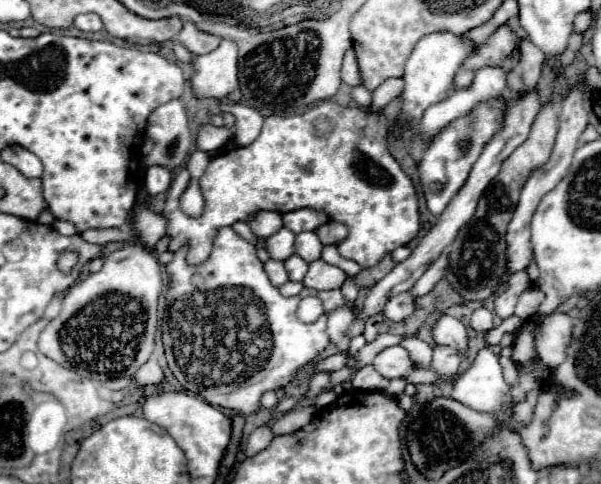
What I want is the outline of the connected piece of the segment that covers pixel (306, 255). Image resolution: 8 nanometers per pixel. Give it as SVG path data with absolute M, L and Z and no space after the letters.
M302 231L296 235L296 255L300 255L304 261L312 263L320 259L322 243L316 235L316 231Z

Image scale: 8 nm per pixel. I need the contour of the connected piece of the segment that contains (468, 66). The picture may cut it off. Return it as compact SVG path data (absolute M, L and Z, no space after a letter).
M506 25L498 27L498 31L484 45L478 45L476 51L462 63L460 71L454 77L454 87L456 89L468 87L472 83L474 71L480 67L486 67L486 65L508 67L510 63L508 59L516 47L518 47L518 39L510 31L510 27Z

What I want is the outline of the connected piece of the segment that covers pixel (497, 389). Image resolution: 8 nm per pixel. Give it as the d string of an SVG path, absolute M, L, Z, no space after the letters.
M480 349L472 367L452 379L452 397L456 401L472 407L474 411L484 411L484 413L496 415L496 413L504 413L504 409L508 409L508 411L512 411L512 419L516 423L528 425L532 421L532 413L534 413L534 407L536 407L536 401L538 401L538 391L532 391L522 401L516 401L510 395L510 387L502 377L502 367L498 363L498 357L488 349Z

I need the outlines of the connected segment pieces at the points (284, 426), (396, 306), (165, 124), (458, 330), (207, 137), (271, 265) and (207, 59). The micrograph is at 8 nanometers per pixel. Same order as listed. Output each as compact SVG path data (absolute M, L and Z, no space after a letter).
M302 407L302 409L294 409L288 415L284 415L282 419L278 419L272 425L274 435L288 435L294 433L298 429L302 429L304 425L308 425L308 421L312 421L314 415L310 415L310 407Z
M410 291L406 293L400 293L396 297L390 297L386 307L384 307L384 315L390 319L390 321L404 321L408 319L412 313L416 311L416 303L414 303L414 297Z
M172 99L160 105L148 119L146 135L154 141L150 163L166 167L168 171L178 169L186 161L188 149L192 145L182 101Z
M442 315L440 319L436 319L436 323L432 325L432 337L438 345L450 345L458 349L460 355L464 355L466 351L466 341L468 341L466 327L462 325L460 319L452 315Z
M202 125L198 131L198 149L206 153L214 153L224 147L230 139L234 139L234 127L216 127L216 125Z
M268 259L268 261L264 263L264 271L268 273L268 279L272 281L274 287L280 287L280 285L284 285L284 283L288 281L288 273L286 273L286 269L284 269L284 263L280 263L280 261Z
M222 39L218 49L194 59L194 73L190 77L192 93L198 99L222 99L238 87L238 47L234 41Z

